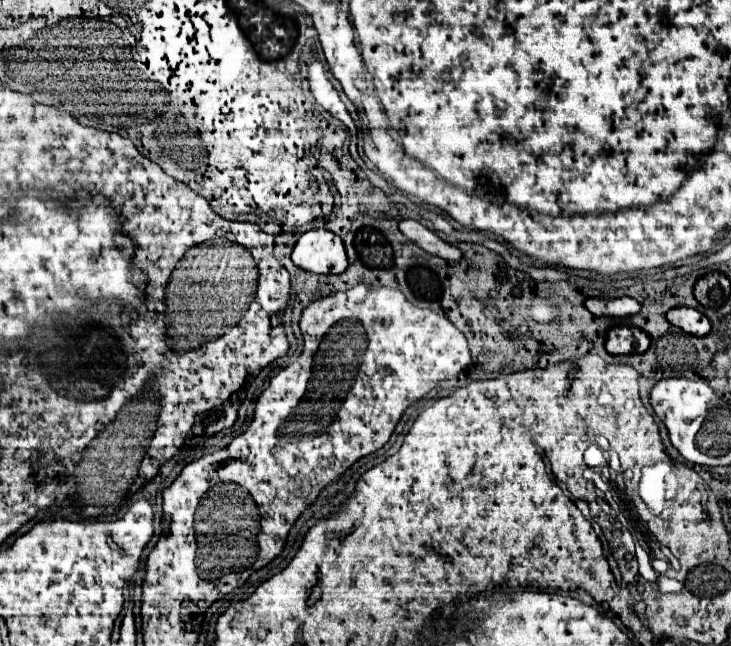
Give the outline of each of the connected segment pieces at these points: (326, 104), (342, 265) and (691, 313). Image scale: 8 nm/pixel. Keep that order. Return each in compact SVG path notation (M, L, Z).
M315 61L309 67L309 83L311 83L311 93L317 99L317 103L323 109L327 109L333 117L339 117L339 121L343 121L347 125L347 129L355 131L355 125L351 125L351 117L347 117L345 103L339 99L339 93L335 91L331 81L327 79L325 67L319 61Z
M311 229L303 233L291 253L291 259L297 267L317 275L337 275L347 269L343 239L329 229Z
M675 307L675 309L667 311L667 321L671 325L683 329L685 333L691 333L697 337L703 337L711 331L709 319L693 307Z

